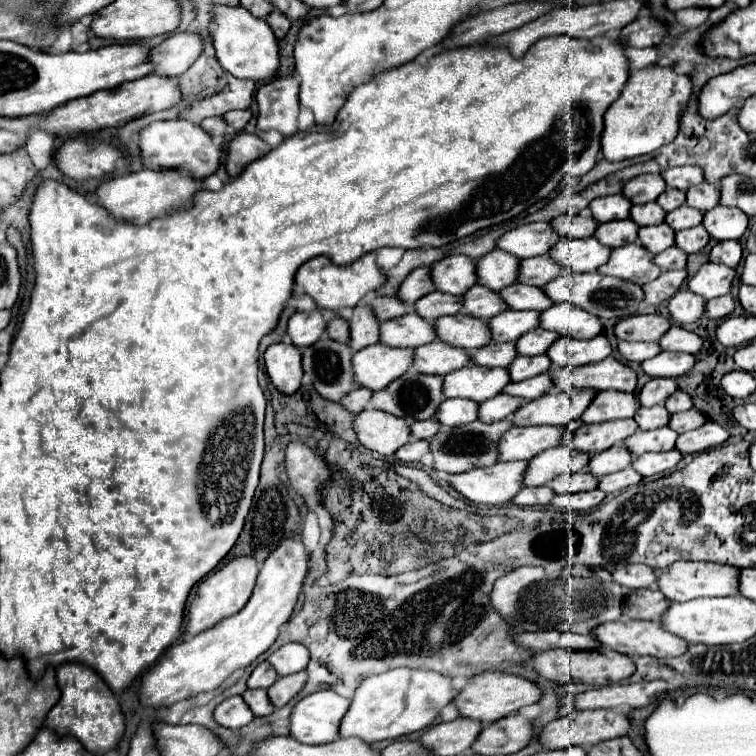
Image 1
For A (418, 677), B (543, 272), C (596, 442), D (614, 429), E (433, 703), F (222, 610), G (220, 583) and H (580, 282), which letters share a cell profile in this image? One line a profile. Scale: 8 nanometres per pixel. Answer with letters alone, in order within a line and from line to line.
A E
B
C D
F G
H

